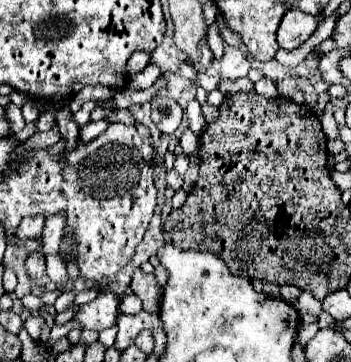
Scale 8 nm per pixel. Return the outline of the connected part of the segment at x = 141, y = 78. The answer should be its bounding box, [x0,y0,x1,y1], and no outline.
[128,64,162,90]

